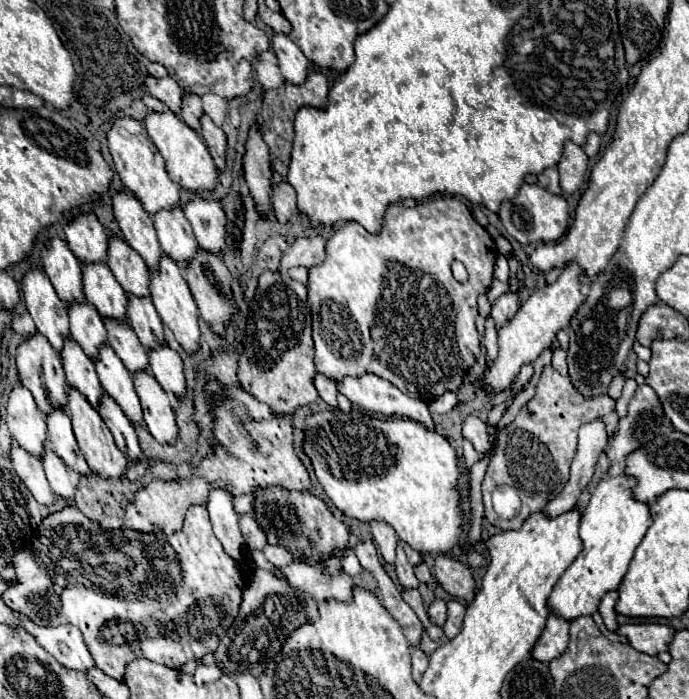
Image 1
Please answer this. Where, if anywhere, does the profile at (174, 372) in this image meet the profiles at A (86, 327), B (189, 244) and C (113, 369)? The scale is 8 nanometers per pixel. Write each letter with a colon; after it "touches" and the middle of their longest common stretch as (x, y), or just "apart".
A: apart
B: apart
C: apart

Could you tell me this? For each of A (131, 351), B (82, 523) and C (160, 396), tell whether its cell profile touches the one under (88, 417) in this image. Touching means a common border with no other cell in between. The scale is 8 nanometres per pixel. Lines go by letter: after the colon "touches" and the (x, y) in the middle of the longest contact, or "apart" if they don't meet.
A: apart
B: apart
C: apart

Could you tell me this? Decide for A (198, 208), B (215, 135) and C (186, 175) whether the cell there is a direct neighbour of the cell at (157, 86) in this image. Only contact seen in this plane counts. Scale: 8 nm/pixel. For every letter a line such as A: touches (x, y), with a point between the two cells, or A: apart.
A: apart
B: apart
C: touches (174, 112)

